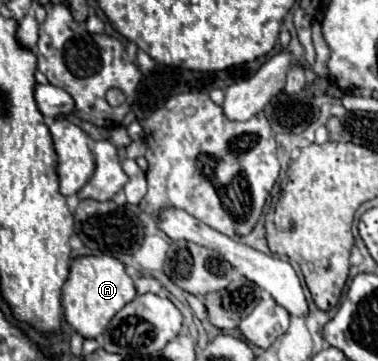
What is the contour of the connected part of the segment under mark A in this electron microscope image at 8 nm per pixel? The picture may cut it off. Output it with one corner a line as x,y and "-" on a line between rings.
83,256
73,260
69,280
63,286
63,310
67,324
79,332
83,338
99,338
109,320
133,300
135,286
133,280
127,276
125,266
113,256

